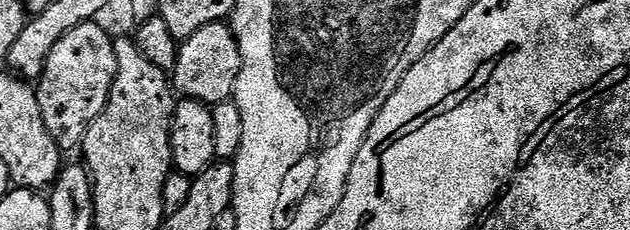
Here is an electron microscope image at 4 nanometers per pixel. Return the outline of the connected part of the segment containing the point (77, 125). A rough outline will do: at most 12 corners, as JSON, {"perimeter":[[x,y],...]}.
{"perimeter":[[69,29],[37,80],[64,153],[82,148],[117,77],[115,39]]}

